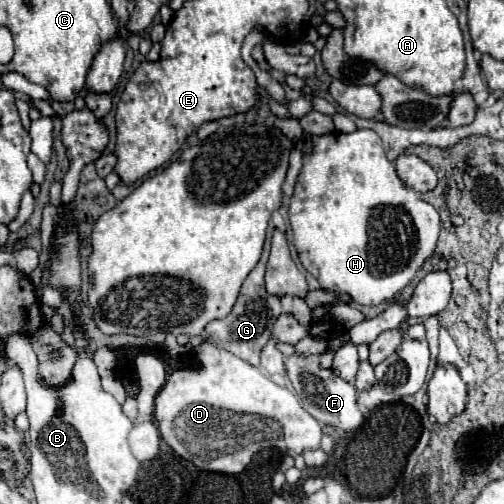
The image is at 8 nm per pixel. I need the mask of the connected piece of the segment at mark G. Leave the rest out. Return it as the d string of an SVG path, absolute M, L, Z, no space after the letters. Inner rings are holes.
M260 260L256 264L256 268L248 274L248 278L242 284L240 296L232 308L232 312L222 318L222 320L214 320L204 328L204 338L206 342L216 344L218 348L224 348L232 354L236 354L238 358L258 366L258 358L260 358L260 350L264 348L264 344L270 340L272 334L272 326L276 322L276 318L282 314L282 306L280 306L280 298L278 296L270 296L264 290L264 262Z

